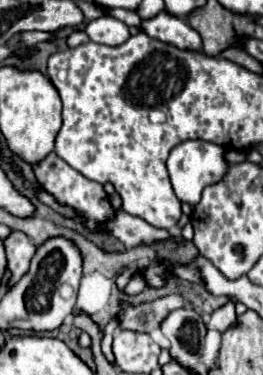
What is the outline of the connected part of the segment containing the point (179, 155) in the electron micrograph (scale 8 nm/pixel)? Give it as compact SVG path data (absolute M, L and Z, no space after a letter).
M198 139L184 141L176 145L168 157L168 173L170 173L172 189L176 197L188 205L198 205L202 199L202 189L208 185L220 183L226 177L228 169L230 169L230 163L226 161L226 149L208 141L198 141Z

